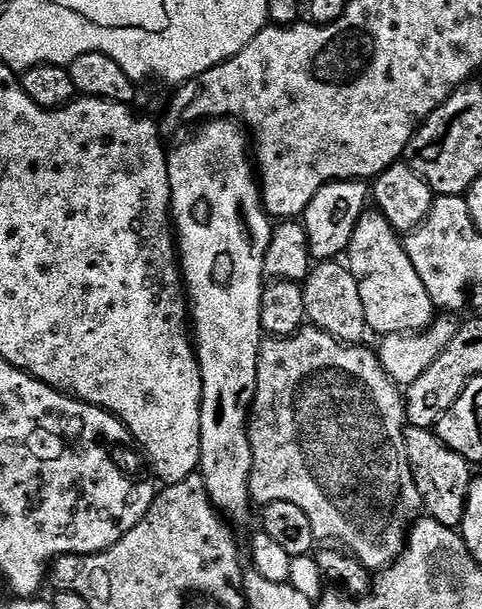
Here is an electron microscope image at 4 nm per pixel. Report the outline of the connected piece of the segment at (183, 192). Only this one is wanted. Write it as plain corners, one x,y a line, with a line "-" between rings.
209,119
201,127
198,133
191,134
186,141
179,142
167,153
171,221
179,246
179,268
187,290
191,333
195,338
195,352
203,383
199,472
214,507
228,515
241,513
251,505
249,476
253,470
253,452
249,442
249,418
257,390
257,350
263,340
259,319
261,291
266,280
263,259
274,226
261,203
261,186
251,160
251,145
242,126
233,119

